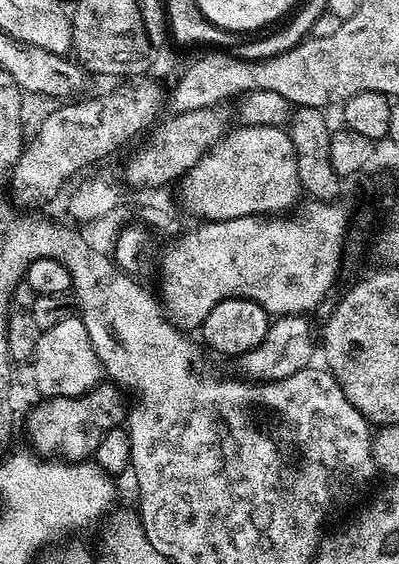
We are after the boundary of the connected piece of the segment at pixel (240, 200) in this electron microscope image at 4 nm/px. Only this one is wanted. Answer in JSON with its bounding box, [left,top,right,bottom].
[179,125,302,220]

